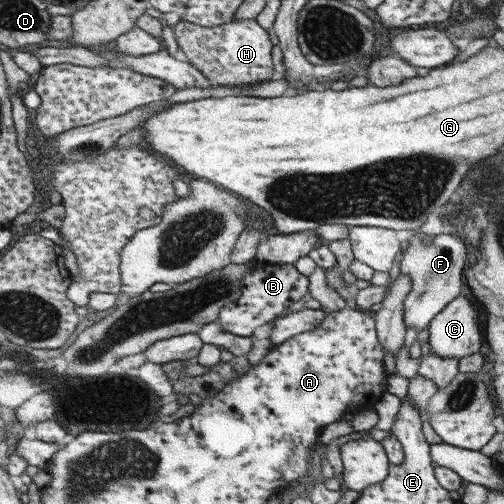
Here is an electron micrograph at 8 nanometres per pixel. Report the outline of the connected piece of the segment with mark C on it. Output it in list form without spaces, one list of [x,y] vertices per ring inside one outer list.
[[[457,295],[453,301],[447,302],[445,307],[435,314],[429,321],[429,352],[439,357],[459,357],[473,354],[479,350],[481,344],[481,330],[479,330],[479,318],[477,308],[463,296]]]

